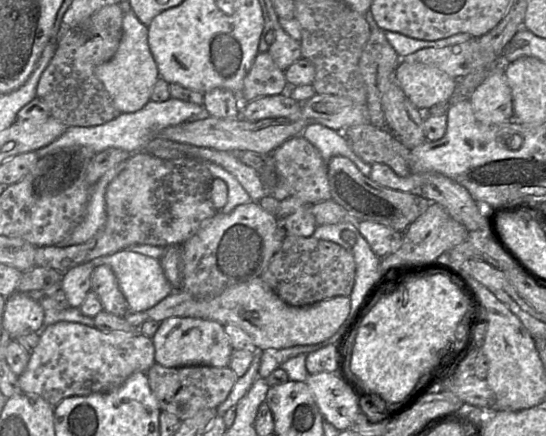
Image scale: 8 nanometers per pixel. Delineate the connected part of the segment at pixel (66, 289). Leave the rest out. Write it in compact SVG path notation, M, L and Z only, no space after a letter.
M87 262L62 273L60 289L65 293L72 308L79 308L91 290L91 275L94 268L92 263Z

